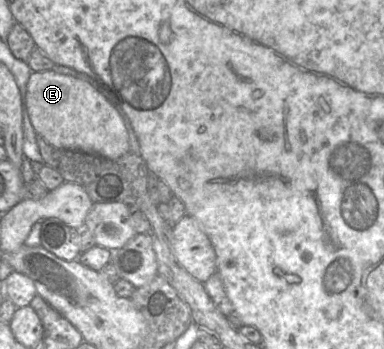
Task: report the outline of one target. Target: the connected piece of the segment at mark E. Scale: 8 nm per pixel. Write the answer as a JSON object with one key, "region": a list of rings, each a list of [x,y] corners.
{"region":[[[33,71],[25,98],[36,133],[57,148],[117,159],[130,151],[129,134],[114,95],[88,75],[71,76],[50,71]]]}

